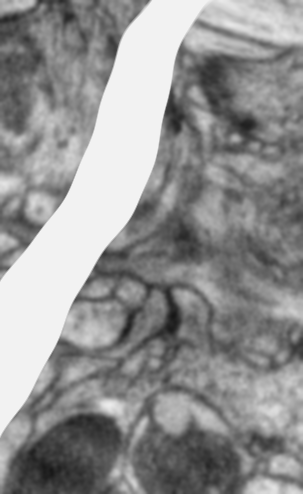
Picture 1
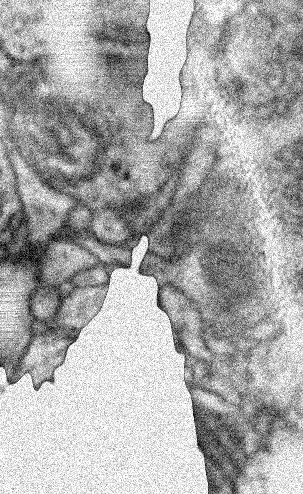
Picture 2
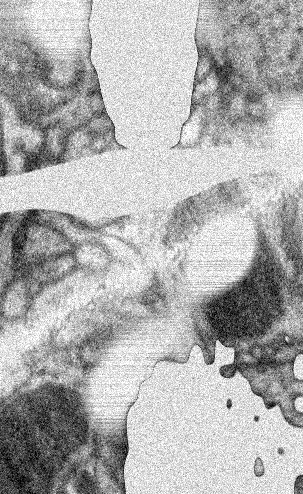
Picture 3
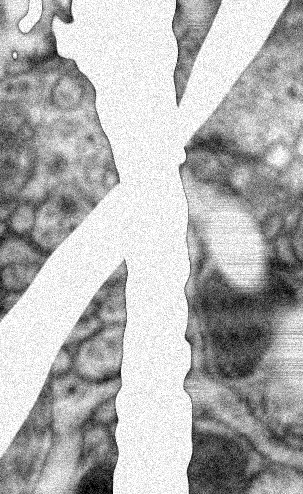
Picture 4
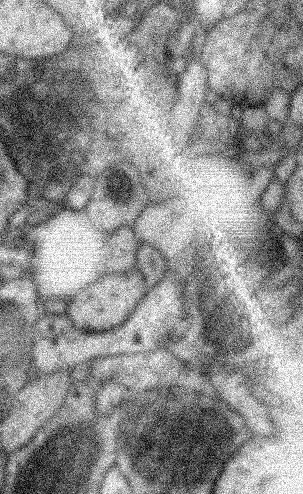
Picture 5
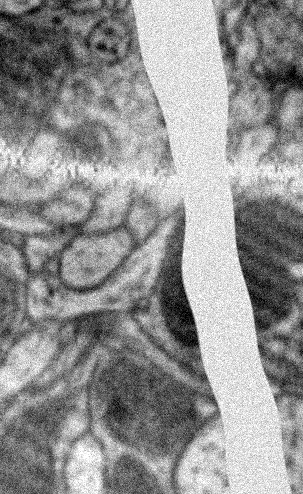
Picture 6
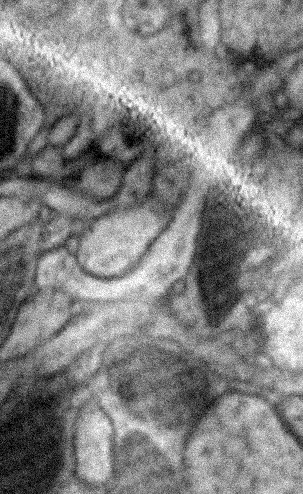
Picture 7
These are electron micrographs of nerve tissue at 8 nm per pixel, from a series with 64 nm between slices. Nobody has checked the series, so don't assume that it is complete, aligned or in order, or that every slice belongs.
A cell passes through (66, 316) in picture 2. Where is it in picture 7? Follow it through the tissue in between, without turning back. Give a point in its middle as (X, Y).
(110, 247)

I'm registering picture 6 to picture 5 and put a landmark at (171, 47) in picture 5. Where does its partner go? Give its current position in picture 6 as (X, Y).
(229, 19)

